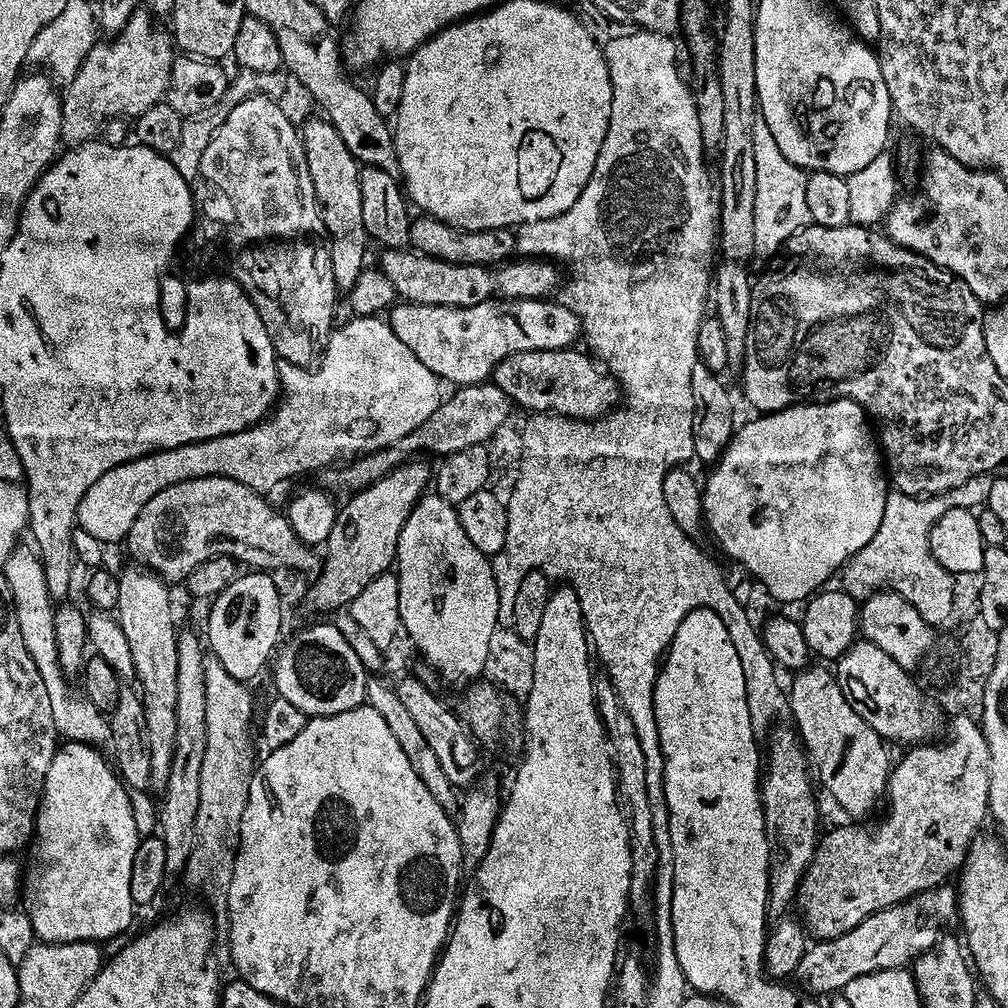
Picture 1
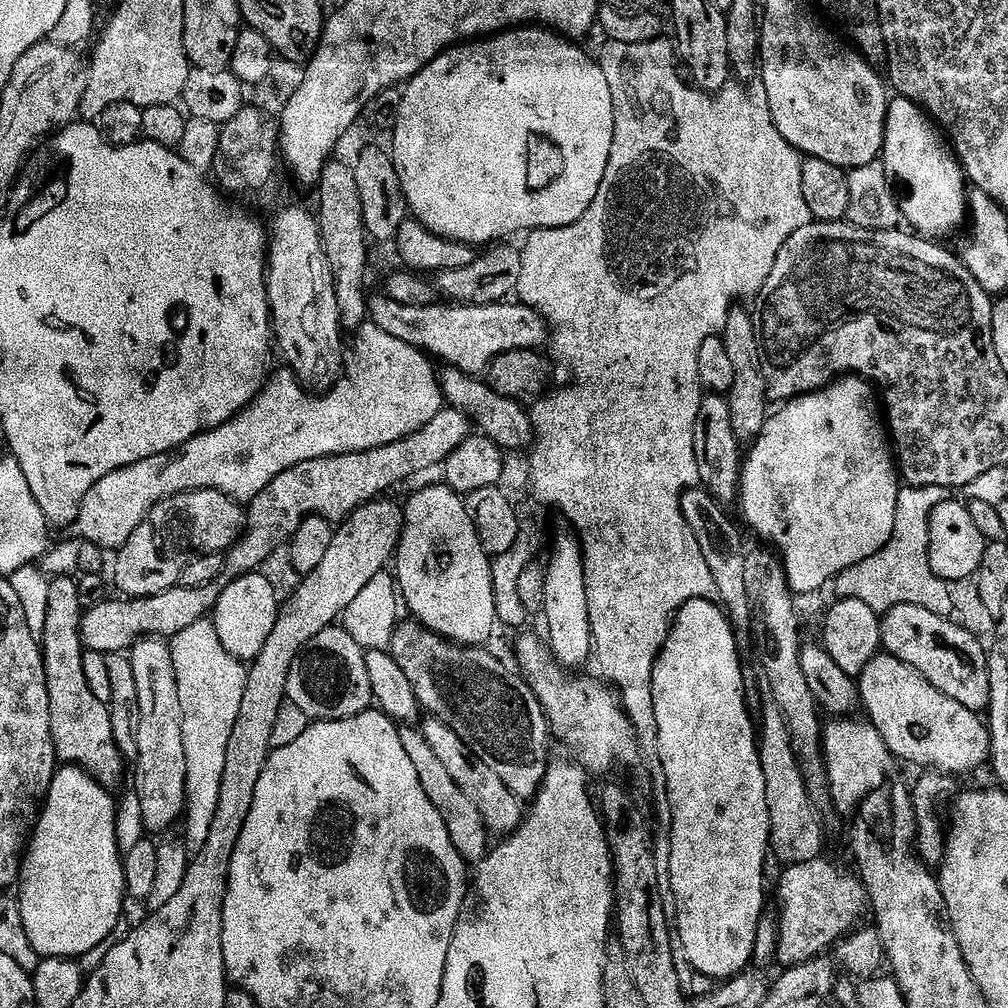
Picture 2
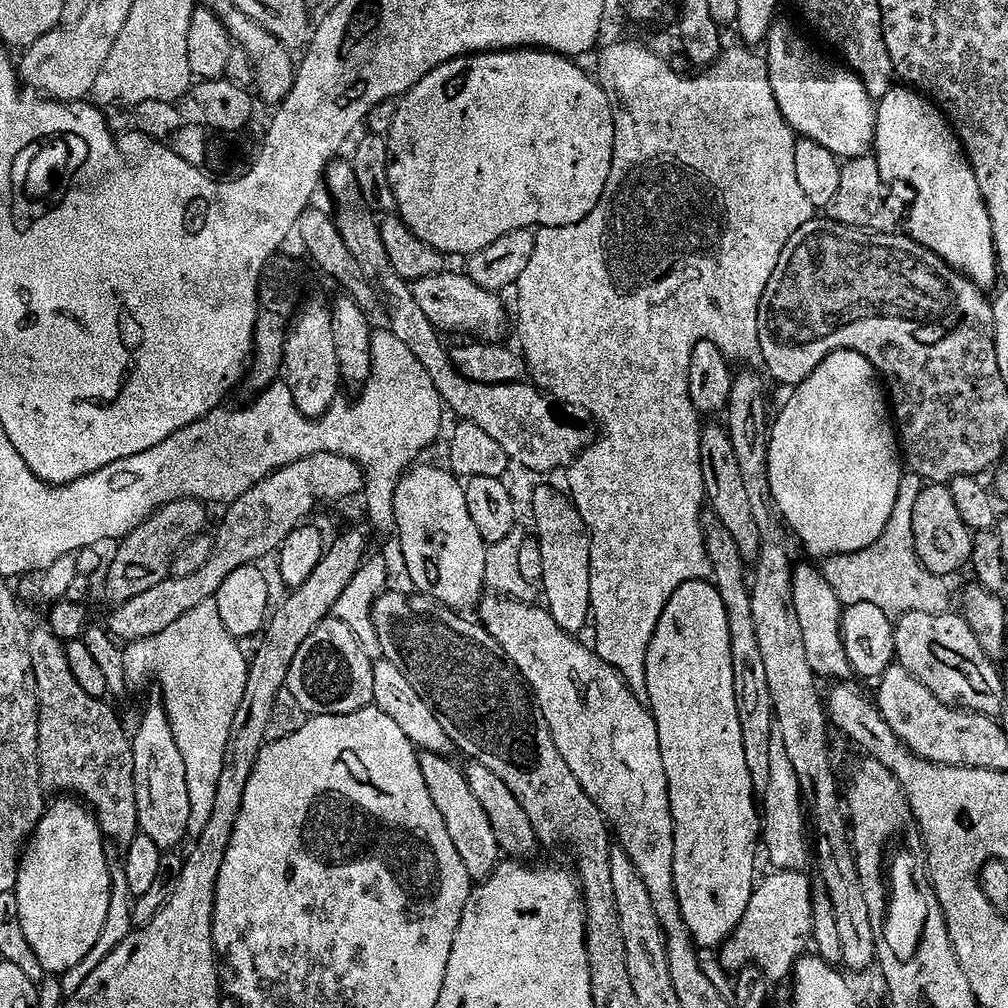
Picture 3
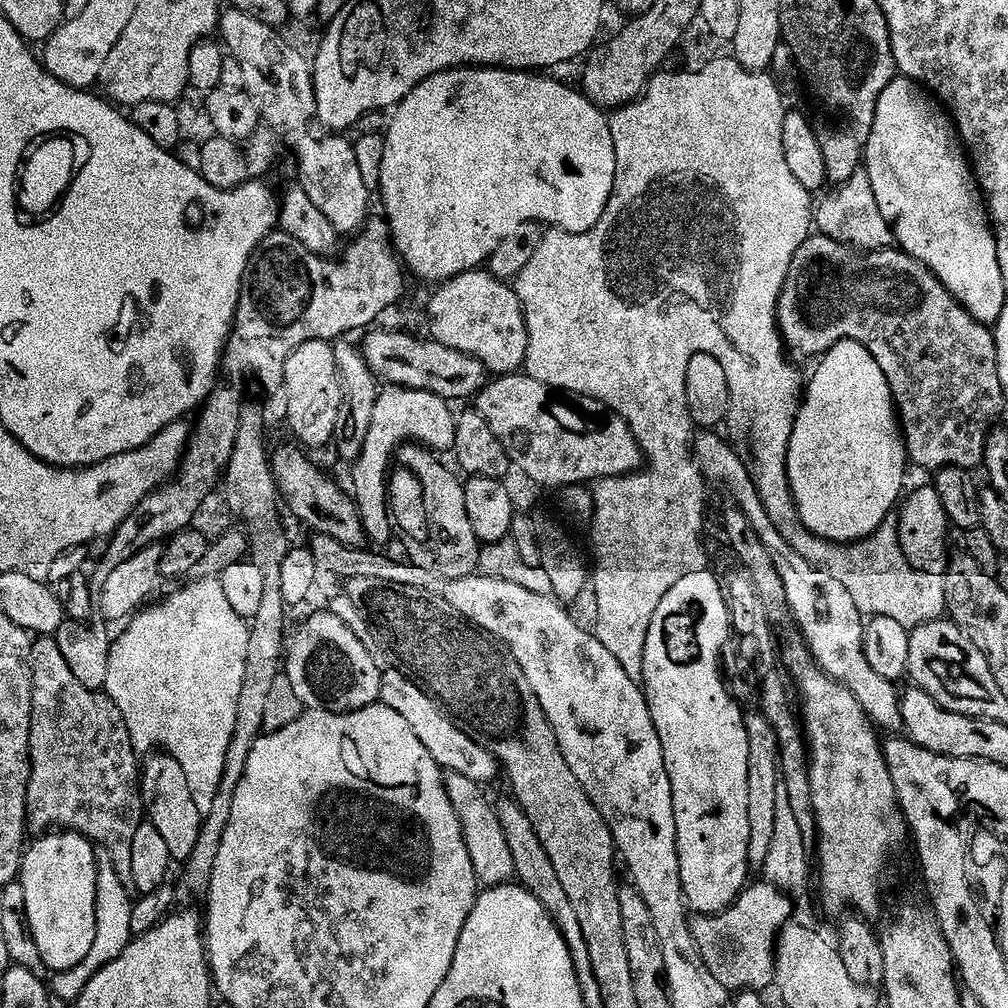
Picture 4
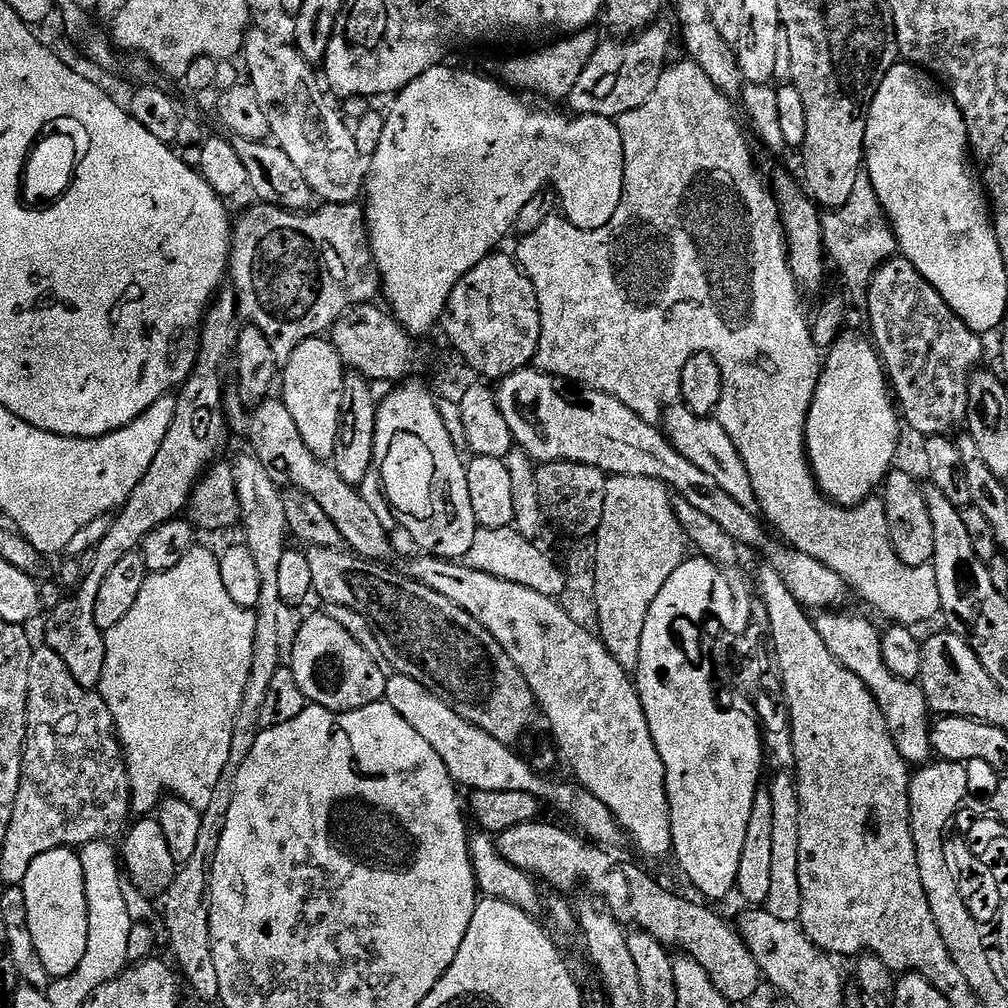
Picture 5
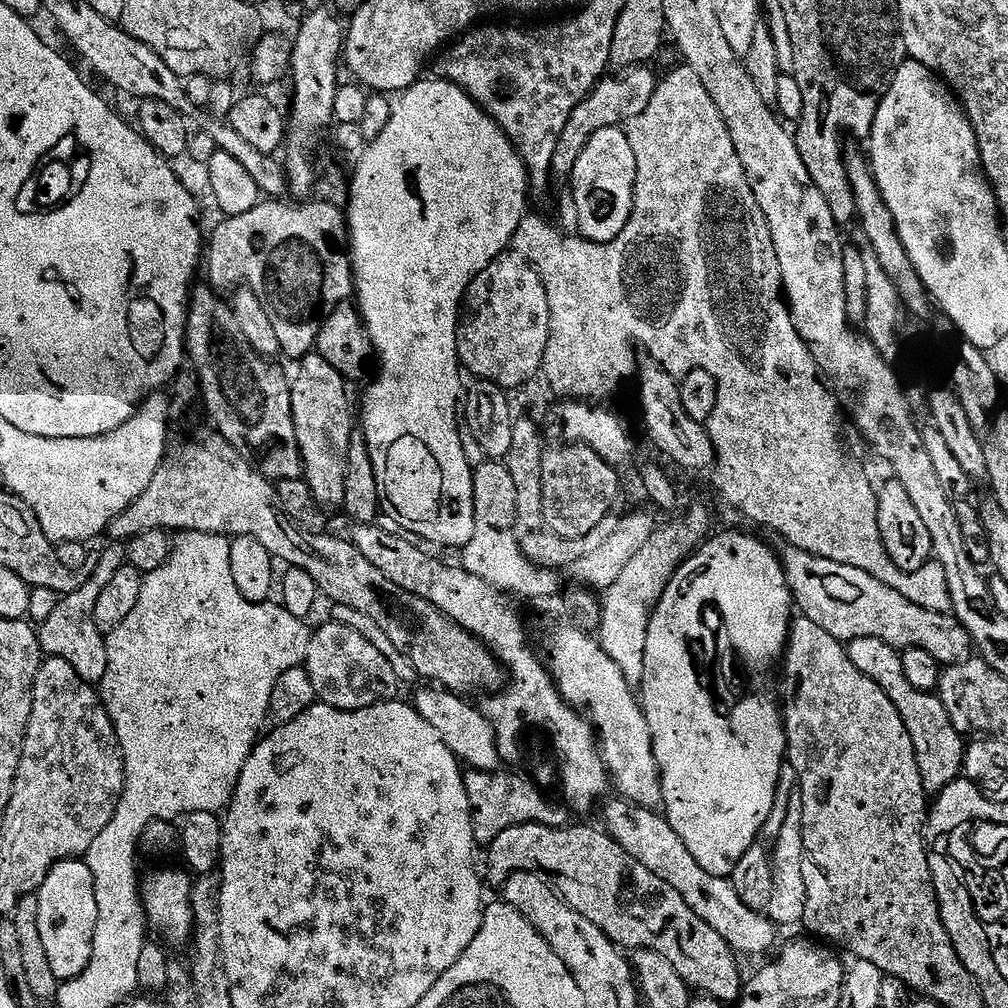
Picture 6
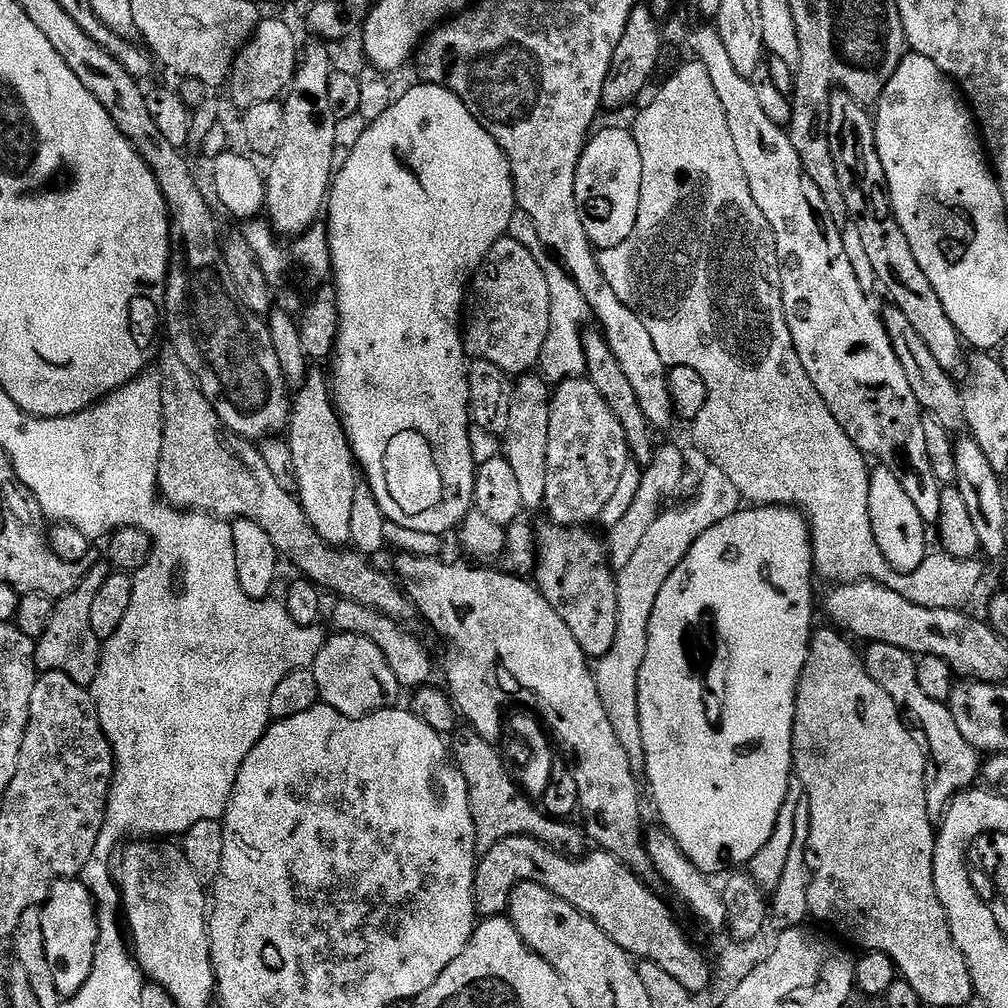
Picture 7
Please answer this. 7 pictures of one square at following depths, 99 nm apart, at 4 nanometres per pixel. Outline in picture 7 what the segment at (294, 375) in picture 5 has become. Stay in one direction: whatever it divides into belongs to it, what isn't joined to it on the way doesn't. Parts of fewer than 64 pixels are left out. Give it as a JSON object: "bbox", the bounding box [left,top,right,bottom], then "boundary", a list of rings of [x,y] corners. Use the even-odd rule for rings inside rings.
{"bbox":[286,370,358,546],"boundary":[[[315,370],[309,371],[305,384],[298,393],[300,401],[293,403],[288,417],[286,441],[293,454],[293,470],[297,476],[297,493],[300,505],[304,507],[306,518],[310,526],[324,539],[329,546],[344,546],[351,541],[350,522],[354,518],[354,498],[358,481],[358,465],[356,457],[352,455],[352,445],[348,442],[348,435],[344,433],[344,423],[340,421],[340,414],[334,403],[334,392],[330,387],[330,380]]]}

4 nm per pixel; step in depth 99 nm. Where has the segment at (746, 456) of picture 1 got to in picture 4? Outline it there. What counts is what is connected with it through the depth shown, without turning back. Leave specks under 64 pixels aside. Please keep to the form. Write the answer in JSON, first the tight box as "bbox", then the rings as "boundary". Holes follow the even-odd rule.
{"bbox":[788,340,910,542],"boundary":[[[840,340],[833,348],[828,349],[819,357],[816,373],[812,380],[807,381],[804,394],[800,402],[800,409],[794,422],[794,430],[790,434],[790,446],[788,447],[788,485],[792,487],[792,499],[795,500],[798,516],[811,531],[823,534],[828,538],[835,538],[840,542],[855,542],[865,536],[872,535],[876,528],[884,520],[893,515],[894,509],[901,503],[904,488],[904,471],[910,468],[908,450],[904,446],[904,433],[900,427],[900,417],[896,410],[896,400],[892,397],[890,382],[882,370],[880,363],[874,358],[865,344],[857,340]]]}

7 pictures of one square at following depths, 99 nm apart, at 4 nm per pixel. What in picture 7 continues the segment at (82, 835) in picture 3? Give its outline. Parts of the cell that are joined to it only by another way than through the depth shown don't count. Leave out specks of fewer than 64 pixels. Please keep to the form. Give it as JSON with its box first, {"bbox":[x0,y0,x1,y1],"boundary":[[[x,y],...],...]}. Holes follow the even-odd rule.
{"bbox":[39,878,98,997],"boundary":[[[80,878],[55,880],[39,913],[46,958],[50,958],[50,970],[54,970],[54,986],[58,986],[61,997],[70,997],[84,985],[86,978],[90,978],[90,970],[94,966],[98,922],[92,892]]]}

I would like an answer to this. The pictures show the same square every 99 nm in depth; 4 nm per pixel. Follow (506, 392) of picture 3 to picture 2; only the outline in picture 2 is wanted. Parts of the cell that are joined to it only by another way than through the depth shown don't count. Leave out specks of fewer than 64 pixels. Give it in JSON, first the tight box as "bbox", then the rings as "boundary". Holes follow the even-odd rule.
{"bbox":[438,367,533,450],"boundary":[[[441,367],[438,372],[438,379],[445,405],[449,408],[456,408],[459,412],[464,412],[473,425],[483,435],[488,436],[494,443],[500,445],[501,449],[524,450],[524,447],[527,449],[533,443],[532,417],[524,408],[523,403],[509,400],[508,397],[495,392],[483,379],[457,368]]]}

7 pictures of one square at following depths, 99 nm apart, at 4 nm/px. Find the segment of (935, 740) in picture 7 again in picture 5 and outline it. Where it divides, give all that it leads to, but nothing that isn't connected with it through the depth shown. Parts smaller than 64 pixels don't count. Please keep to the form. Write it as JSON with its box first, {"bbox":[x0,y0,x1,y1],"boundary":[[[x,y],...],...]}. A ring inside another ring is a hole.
{"bbox":[814,610,934,766],"boundary":[[[824,610],[815,617],[814,623],[818,634],[822,634],[822,642],[826,642],[826,650],[830,650],[837,662],[846,666],[846,670],[850,670],[850,674],[857,676],[870,690],[886,718],[890,738],[894,738],[894,746],[898,746],[898,754],[902,754],[904,761],[909,766],[927,765],[933,759],[934,751],[928,720],[930,709],[923,690],[919,683],[898,678],[886,666],[880,646],[881,629],[876,629],[866,617],[851,616],[846,611]]]}

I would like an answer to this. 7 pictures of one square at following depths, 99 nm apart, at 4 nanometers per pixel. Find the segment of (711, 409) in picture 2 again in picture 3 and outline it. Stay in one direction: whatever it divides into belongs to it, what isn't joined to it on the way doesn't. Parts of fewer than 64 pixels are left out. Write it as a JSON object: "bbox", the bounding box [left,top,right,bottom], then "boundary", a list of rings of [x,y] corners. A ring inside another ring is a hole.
{"bbox":[700,423,760,562],"boundary":[[[723,423],[712,424],[700,434],[700,469],[704,483],[704,495],[707,507],[730,530],[735,545],[738,546],[741,558],[745,562],[755,561],[760,553],[760,535],[754,523],[754,509],[750,506],[746,485],[742,482],[742,474],[738,467],[738,458],[734,454],[734,442],[730,442],[730,434]]]}

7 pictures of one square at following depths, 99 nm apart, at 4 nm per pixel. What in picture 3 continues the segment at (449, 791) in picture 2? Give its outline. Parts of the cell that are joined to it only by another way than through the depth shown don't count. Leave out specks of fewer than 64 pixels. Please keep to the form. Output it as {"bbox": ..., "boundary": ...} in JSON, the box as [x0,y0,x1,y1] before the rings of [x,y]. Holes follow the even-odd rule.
{"bbox":[419,753,502,882],"boundary":[[[419,753],[422,766],[422,778],[426,778],[426,790],[430,790],[430,798],[434,798],[434,806],[438,806],[438,814],[446,822],[446,830],[450,830],[450,839],[458,850],[462,863],[466,866],[469,877],[474,882],[483,882],[492,875],[496,865],[501,863],[502,853],[498,842],[494,839],[494,829],[490,827],[490,818],[486,818],[486,810],[478,803],[478,797],[470,791],[470,782],[466,782],[464,768],[455,768],[447,755],[438,753]]]}

